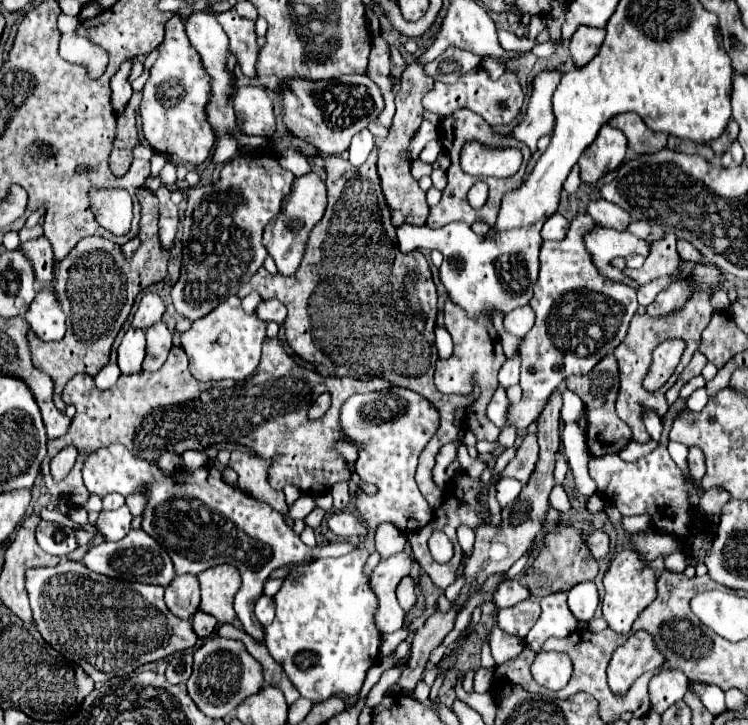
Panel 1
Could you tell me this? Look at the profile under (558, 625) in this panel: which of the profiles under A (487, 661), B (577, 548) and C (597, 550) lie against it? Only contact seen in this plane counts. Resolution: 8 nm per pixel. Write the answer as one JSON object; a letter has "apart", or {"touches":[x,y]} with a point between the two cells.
{"A":"apart","B":{"touches":[552,593]},"C":"apart"}

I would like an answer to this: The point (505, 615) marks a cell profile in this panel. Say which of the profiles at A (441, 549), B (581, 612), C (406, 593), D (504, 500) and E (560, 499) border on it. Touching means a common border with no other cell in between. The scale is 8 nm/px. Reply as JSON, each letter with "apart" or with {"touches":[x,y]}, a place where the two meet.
{"A":"apart","B":"apart","C":"apart","D":"apart","E":"apart"}

